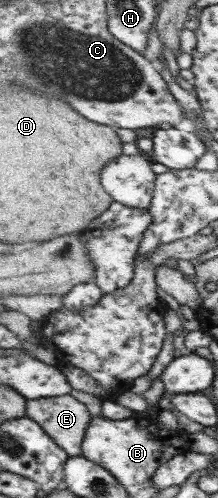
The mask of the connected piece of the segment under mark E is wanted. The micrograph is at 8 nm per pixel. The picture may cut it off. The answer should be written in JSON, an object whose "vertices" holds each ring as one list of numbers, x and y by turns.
{"vertices":[[69,394,28,400,26,417,45,428,68,456,84,456,83,442,94,419,83,402]]}

